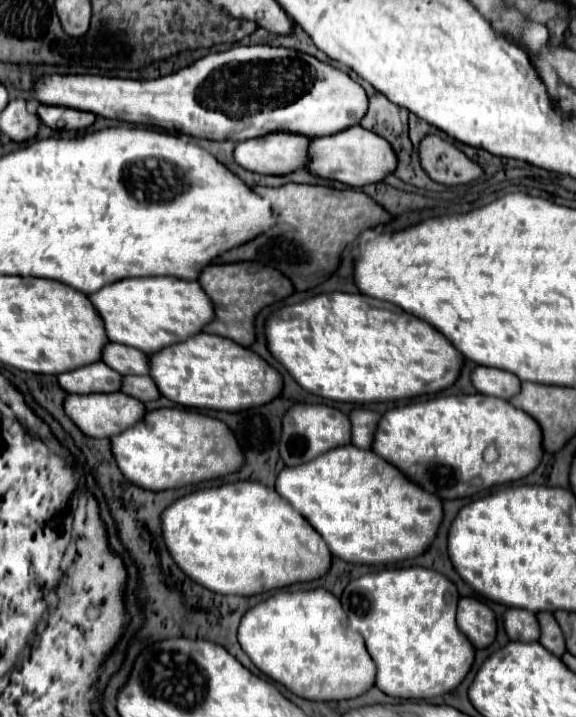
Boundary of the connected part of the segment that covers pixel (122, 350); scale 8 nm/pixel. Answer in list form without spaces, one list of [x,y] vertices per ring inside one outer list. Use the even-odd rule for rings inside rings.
[[[105,344],[101,352],[101,362],[113,368],[119,374],[147,374],[147,354],[137,348],[123,346],[123,344]]]

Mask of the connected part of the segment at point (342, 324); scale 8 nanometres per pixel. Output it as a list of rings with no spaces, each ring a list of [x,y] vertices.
[[[329,292],[283,306],[269,314],[265,338],[273,358],[301,388],[337,402],[389,402],[439,392],[457,380],[463,364],[463,356],[433,326],[363,294]]]

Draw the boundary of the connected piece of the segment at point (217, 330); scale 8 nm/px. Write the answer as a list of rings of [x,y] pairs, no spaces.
[[[237,262],[237,264],[209,264],[197,278],[205,294],[211,298],[215,316],[209,324],[205,324],[203,332],[225,336],[241,346],[251,346],[255,340],[253,320],[255,314],[273,304],[279,298],[287,298],[293,294],[293,284],[275,268],[267,268],[259,262]]]

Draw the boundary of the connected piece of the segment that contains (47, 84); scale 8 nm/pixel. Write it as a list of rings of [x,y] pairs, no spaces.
[[[235,46],[225,52],[213,52],[179,72],[157,80],[123,80],[91,74],[45,74],[35,78],[33,96],[41,104],[65,106],[93,112],[103,118],[125,120],[133,124],[159,126],[169,132],[181,132],[207,140],[241,142],[273,132],[291,132],[303,136],[329,136],[355,126],[367,112],[365,90],[345,72],[319,62],[313,56],[273,46]]]

